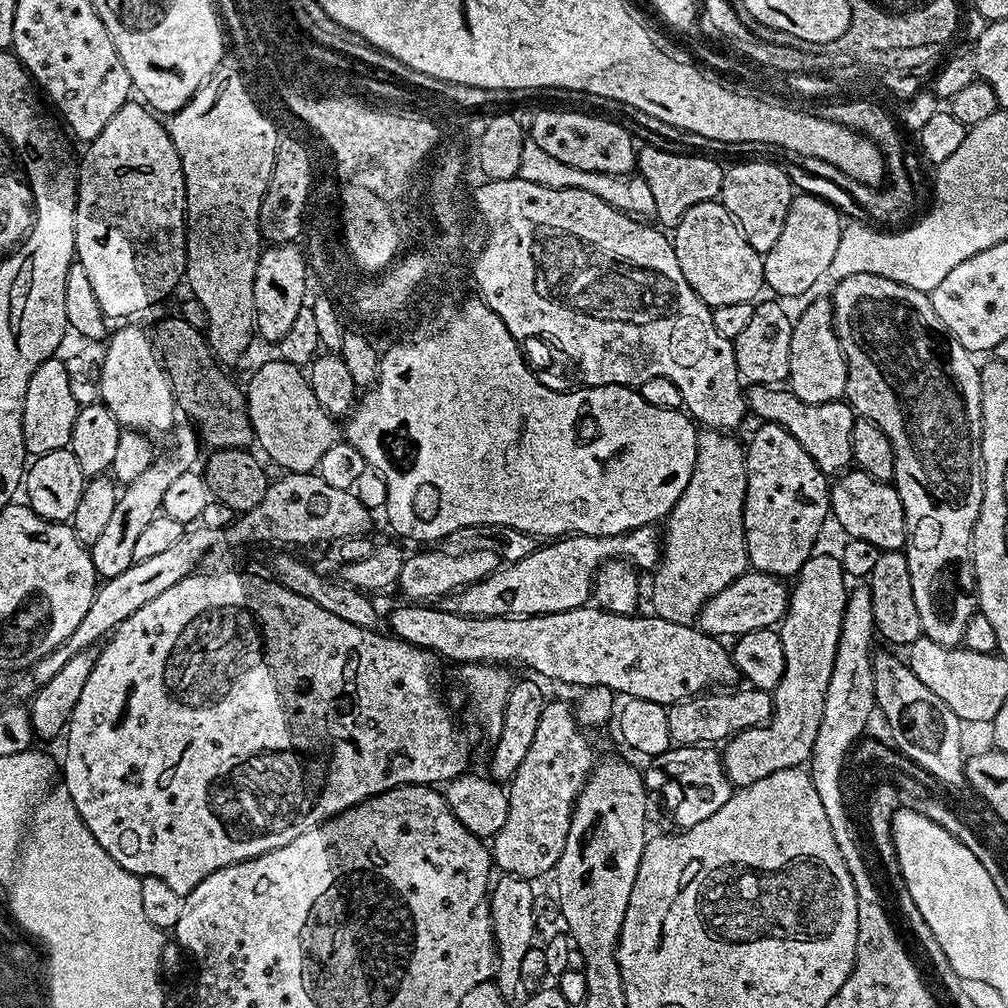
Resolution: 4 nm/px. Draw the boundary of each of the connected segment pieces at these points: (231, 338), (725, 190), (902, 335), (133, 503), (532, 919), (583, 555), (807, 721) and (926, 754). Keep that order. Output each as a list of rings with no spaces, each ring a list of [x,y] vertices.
[[[228,67],[217,68],[216,73],[192,95],[190,102],[186,102],[186,106],[171,113],[166,124],[174,142],[174,150],[178,150],[186,182],[186,285],[190,290],[188,292],[205,311],[208,319],[206,339],[212,348],[213,357],[221,365],[234,363],[247,350],[256,332],[254,276],[262,251],[260,207],[268,189],[270,174],[274,170],[276,147],[281,141],[272,125],[275,124],[273,117],[262,112],[253,89],[252,92],[248,89],[249,81],[245,73],[239,67]]]
[[[757,158],[751,162],[731,165],[725,171],[718,197],[719,203],[735,218],[746,242],[750,242],[750,246],[754,246],[754,250],[761,254],[768,252],[782,235],[786,210],[790,210],[794,195],[791,178],[778,165],[763,164],[762,160]]]
[[[850,274],[846,278],[835,281],[836,289],[830,293],[832,302],[832,321],[838,334],[838,342],[842,346],[842,354],[848,363],[848,377],[844,396],[852,405],[857,417],[882,426],[882,434],[890,438],[894,450],[894,487],[898,498],[902,498],[906,530],[908,537],[904,540],[902,549],[906,562],[910,566],[910,586],[914,590],[914,606],[918,606],[918,618],[922,622],[923,635],[929,636],[934,642],[951,648],[957,647],[966,634],[966,622],[971,616],[977,615],[976,579],[972,569],[972,531],[974,522],[978,520],[978,510],[982,506],[982,482],[984,481],[984,464],[980,460],[980,435],[982,434],[982,386],[980,385],[981,365],[976,364],[977,357],[968,352],[946,330],[942,318],[934,314],[932,297],[929,293],[919,292],[910,286],[902,286],[890,278],[882,278],[878,274]]]
[[[188,422],[177,423],[170,433],[170,439],[172,439],[172,445],[165,452],[157,455],[148,470],[143,471],[138,478],[134,478],[134,482],[120,488],[118,506],[114,506],[114,515],[110,518],[110,523],[102,530],[98,542],[90,545],[97,577],[109,580],[122,574],[122,570],[132,565],[137,539],[142,535],[146,525],[154,522],[154,518],[161,515],[162,498],[166,495],[166,489],[180,475],[193,471],[197,467],[201,459],[200,448],[202,449],[202,441],[197,429]]]
[[[507,874],[499,877],[501,880],[491,885],[490,907],[492,909],[492,937],[496,939],[496,971],[494,983],[500,988],[505,998],[512,995],[522,985],[522,958],[534,946],[532,940],[536,936],[536,908],[532,903],[536,896],[532,893],[533,881],[523,880],[521,876],[509,876]]]
[[[655,527],[635,528],[629,532],[623,532],[620,536],[582,536],[569,534],[563,538],[553,539],[545,543],[545,546],[537,546],[534,554],[526,554],[513,564],[501,563],[490,574],[486,574],[473,584],[468,584],[448,596],[440,597],[438,606],[450,614],[462,614],[463,616],[474,616],[476,618],[499,616],[541,616],[542,614],[558,614],[566,610],[583,608],[589,603],[593,595],[593,580],[600,565],[608,560],[627,561],[632,568],[642,570],[655,569],[660,562],[662,551],[662,536]]]
[[[814,554],[801,564],[794,583],[790,588],[788,611],[778,625],[782,654],[786,654],[786,666],[778,686],[772,692],[772,718],[766,726],[748,728],[744,732],[736,733],[722,748],[724,769],[734,786],[753,784],[778,770],[807,765],[812,759],[814,738],[818,738],[818,726],[822,722],[822,710],[826,702],[826,686],[830,686],[830,674],[834,670],[834,654],[838,650],[838,638],[842,630],[850,584],[844,575],[839,555],[836,554]]]
[[[873,651],[872,669],[874,670],[874,694],[879,715],[884,715],[888,728],[892,731],[891,743],[906,757],[921,766],[943,786],[956,790],[967,787],[964,772],[966,751],[963,736],[965,725],[910,670],[907,659],[895,656],[892,652]]]

